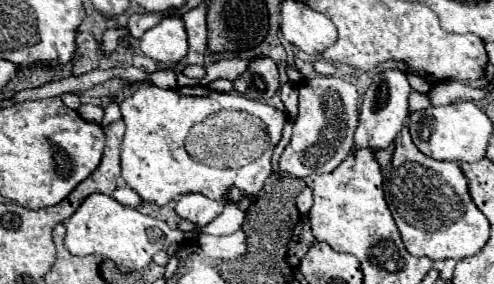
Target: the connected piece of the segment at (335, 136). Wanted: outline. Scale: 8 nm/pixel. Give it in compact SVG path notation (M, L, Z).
M316 76L298 86L300 104L290 144L280 156L280 170L296 178L308 178L336 170L352 152L354 130L358 124L358 92L354 84L336 76Z

